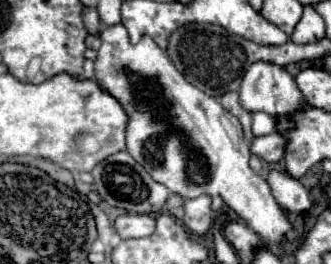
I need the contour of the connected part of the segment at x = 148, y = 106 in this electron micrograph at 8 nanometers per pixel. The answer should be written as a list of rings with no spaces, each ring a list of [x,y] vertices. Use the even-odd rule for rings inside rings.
[[[121,23],[113,27],[103,27],[101,47],[95,59],[95,79],[101,85],[101,89],[111,97],[115,97],[125,109],[127,151],[133,155],[133,159],[137,159],[137,163],[141,163],[149,171],[149,175],[153,175],[153,179],[157,179],[169,191],[181,195],[183,199],[191,199],[201,193],[207,193],[211,197],[221,195],[227,207],[233,209],[235,215],[239,215],[239,219],[243,219],[265,241],[265,245],[297,237],[293,223],[273,199],[265,179],[249,167],[251,151],[243,139],[243,129],[237,117],[233,117],[227,109],[223,109],[211,95],[205,95],[201,89],[193,87],[183,77],[183,73],[177,71],[167,53],[161,51],[161,47],[157,47],[153,39],[145,37],[137,45],[131,45],[129,35]],[[155,153],[161,155],[159,161],[155,161]]]

